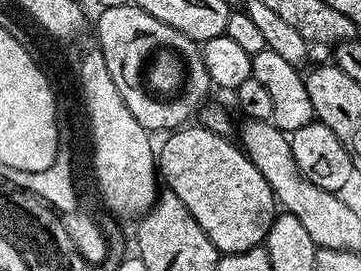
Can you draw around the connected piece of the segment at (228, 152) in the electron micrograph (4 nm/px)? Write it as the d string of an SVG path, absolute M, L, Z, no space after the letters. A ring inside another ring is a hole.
M184 125L168 134L167 139L157 151L157 171L167 184L166 190L172 191L189 213L201 225L201 229L213 241L213 245L223 255L233 253L245 253L249 249L260 246L266 240L267 231L271 228L271 222L275 220L277 214L277 200L271 187L261 177L261 173L249 161L242 149L240 149L230 138L224 135L213 133L201 125Z

